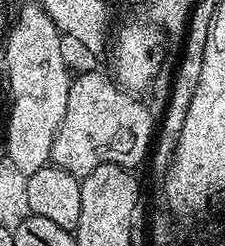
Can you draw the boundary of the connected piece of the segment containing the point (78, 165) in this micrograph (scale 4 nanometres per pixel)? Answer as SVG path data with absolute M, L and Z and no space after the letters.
M84 73L81 77L72 77L66 111L62 113L62 123L54 135L51 164L70 171L81 179L100 165L136 167L132 165L149 156L150 146L154 141L154 123L152 127L152 117L148 114L147 107L136 98L139 96L133 95L127 89L121 89L115 80L105 73Z

